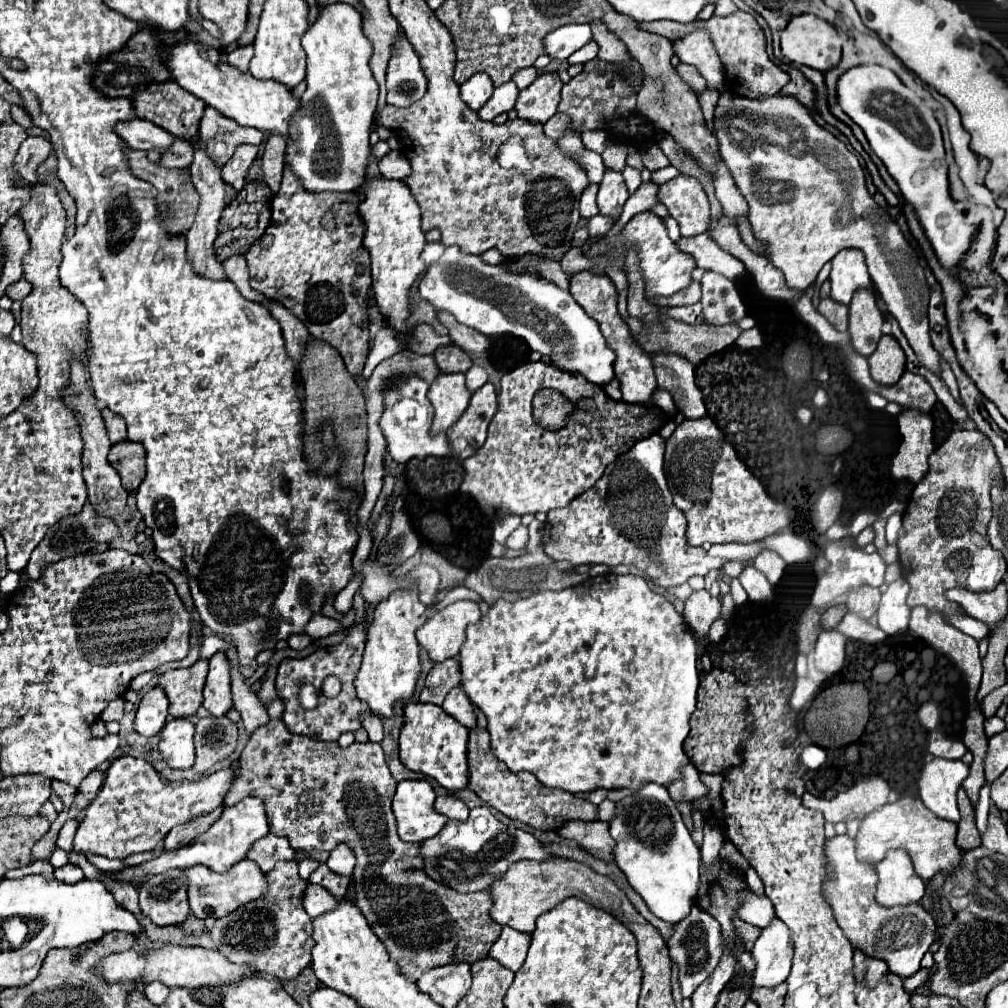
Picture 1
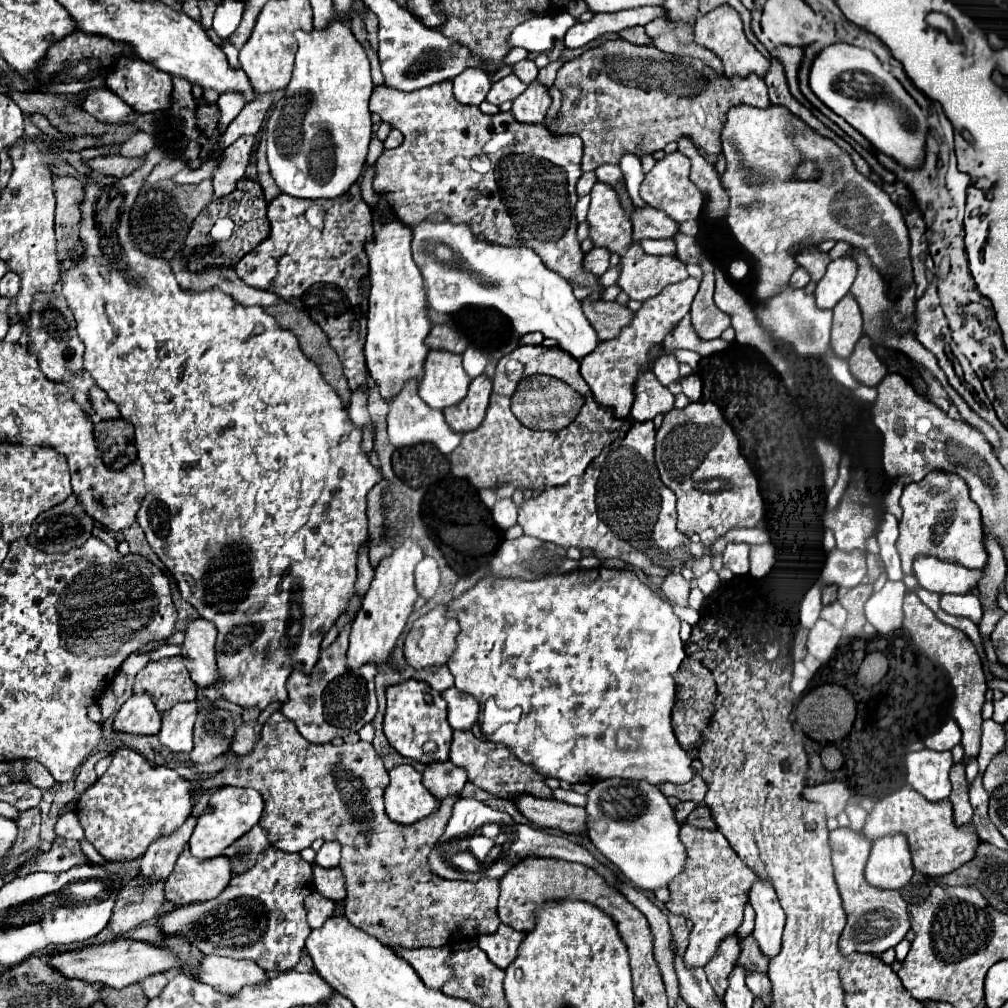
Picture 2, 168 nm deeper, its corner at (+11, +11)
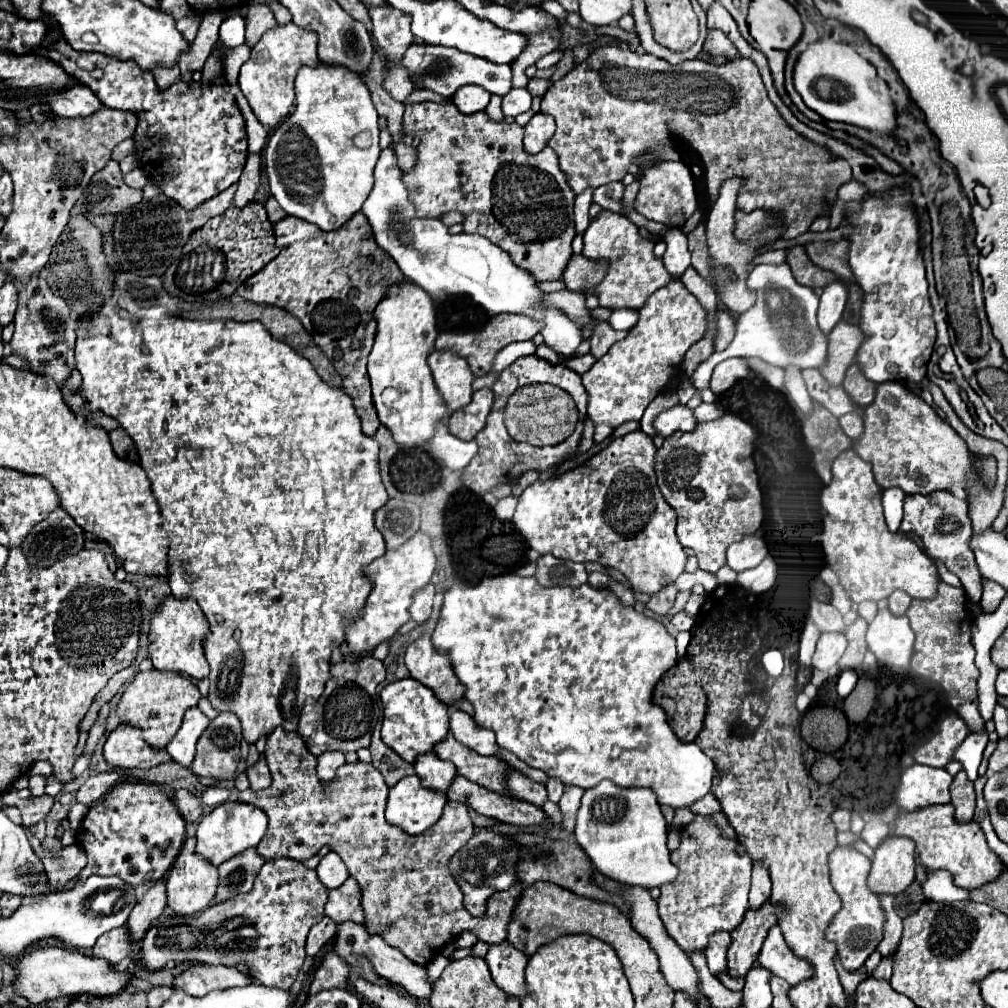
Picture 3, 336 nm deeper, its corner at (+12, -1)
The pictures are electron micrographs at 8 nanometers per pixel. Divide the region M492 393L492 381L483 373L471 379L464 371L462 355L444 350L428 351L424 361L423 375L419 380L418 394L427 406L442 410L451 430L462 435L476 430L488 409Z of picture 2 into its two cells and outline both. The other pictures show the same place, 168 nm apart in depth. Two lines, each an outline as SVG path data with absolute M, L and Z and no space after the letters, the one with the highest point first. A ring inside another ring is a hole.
M431 350L424 361L418 394L427 406L442 410L466 397L470 381L464 371L461 354Z
M484 373L471 379L466 397L442 409L451 430L462 435L476 430L484 420L491 393L492 381Z

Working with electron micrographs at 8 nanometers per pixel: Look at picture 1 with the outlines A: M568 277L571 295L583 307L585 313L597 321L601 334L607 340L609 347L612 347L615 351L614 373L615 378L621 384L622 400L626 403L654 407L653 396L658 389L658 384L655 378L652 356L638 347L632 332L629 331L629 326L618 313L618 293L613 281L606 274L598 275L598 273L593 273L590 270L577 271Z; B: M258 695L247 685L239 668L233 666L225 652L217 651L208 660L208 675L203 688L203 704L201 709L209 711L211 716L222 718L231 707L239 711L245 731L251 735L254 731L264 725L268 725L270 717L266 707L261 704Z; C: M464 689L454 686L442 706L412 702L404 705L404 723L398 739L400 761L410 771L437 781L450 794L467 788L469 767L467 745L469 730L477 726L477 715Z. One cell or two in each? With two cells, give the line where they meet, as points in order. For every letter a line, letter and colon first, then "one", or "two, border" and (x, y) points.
A: one
B: two, border (230, 663), (230, 688), (234, 705)
C: two, border (442, 706), (449, 714), (470, 729)

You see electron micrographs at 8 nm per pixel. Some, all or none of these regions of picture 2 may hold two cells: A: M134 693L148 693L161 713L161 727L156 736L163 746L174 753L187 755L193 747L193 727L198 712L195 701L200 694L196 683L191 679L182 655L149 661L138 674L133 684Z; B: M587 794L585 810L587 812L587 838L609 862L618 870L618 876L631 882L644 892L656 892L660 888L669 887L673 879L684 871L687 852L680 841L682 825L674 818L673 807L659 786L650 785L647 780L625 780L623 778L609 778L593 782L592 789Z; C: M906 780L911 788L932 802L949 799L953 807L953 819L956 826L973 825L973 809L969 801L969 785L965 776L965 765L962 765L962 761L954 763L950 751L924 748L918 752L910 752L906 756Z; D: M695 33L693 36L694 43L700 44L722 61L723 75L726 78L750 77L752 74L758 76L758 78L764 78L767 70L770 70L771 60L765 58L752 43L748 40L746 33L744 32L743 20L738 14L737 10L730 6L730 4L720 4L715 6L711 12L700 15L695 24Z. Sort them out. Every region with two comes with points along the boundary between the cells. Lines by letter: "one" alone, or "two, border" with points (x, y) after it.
A: two, border (194, 701), (175, 703), (161, 713)
B: one
C: two, border (954, 763), (948, 772), (950, 782), (949, 798)
D: one

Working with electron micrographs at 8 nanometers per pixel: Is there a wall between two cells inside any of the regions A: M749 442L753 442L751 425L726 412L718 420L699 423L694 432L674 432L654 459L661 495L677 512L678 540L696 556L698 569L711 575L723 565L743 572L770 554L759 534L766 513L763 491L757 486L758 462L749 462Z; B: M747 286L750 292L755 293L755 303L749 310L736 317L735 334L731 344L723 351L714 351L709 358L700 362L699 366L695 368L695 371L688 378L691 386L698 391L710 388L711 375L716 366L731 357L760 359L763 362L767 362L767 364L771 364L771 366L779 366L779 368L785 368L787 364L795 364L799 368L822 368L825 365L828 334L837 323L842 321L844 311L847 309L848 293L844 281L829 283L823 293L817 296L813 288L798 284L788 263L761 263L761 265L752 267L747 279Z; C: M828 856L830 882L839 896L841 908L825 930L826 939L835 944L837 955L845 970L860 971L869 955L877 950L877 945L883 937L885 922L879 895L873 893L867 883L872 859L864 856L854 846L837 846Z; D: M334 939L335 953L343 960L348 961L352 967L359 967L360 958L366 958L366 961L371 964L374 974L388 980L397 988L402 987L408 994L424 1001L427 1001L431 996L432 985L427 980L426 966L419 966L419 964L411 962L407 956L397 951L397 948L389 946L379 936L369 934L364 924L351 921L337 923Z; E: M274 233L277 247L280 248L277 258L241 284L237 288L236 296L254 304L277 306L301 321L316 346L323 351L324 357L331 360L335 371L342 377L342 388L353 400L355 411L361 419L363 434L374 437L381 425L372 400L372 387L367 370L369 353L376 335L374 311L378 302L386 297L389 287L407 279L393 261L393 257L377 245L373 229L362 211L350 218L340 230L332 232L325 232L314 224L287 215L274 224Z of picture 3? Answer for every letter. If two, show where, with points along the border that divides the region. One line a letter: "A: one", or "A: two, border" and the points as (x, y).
A: two, border (758, 533), (752, 533), (733, 541), (725, 551), (726, 564)
B: two, border (820, 296), (815, 316), (818, 327), (826, 337)
C: one
D: one
E: one

